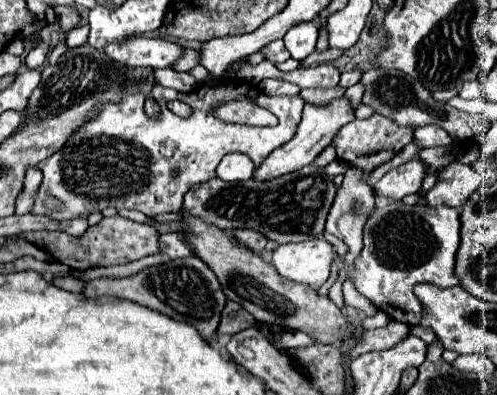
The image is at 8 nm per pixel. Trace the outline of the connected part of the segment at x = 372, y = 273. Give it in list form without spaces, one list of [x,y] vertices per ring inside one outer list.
[[[394,201],[386,207],[376,209],[368,225],[364,227],[364,249],[360,257],[354,261],[356,271],[350,275],[356,289],[368,297],[378,309],[388,313],[394,321],[402,321],[406,325],[418,325],[420,317],[424,317],[424,305],[420,305],[420,299],[414,295],[414,287],[418,283],[432,283],[438,287],[454,287],[460,285],[456,277],[456,251],[460,245],[460,211],[452,207],[430,207],[424,203],[418,205],[404,205],[402,201]]]

